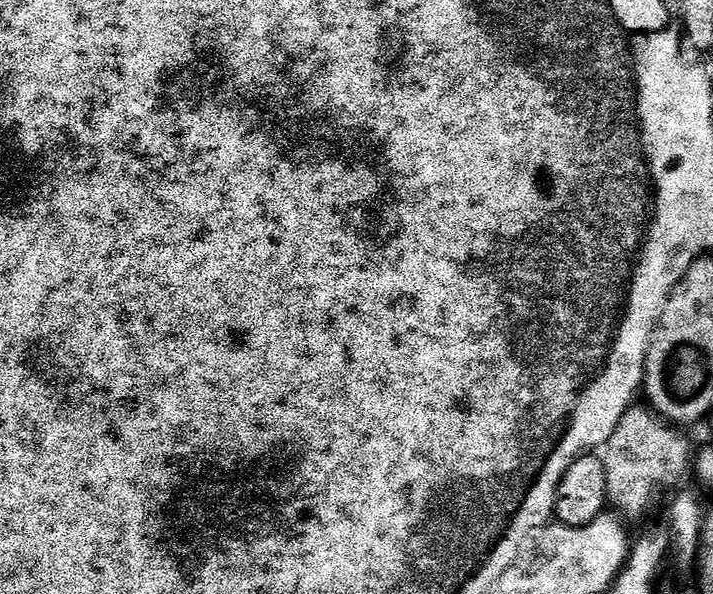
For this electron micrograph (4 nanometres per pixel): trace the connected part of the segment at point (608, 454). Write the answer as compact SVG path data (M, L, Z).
M633 406L622 418L622 422L610 434L610 438L604 443L602 451L599 453L600 461L604 467L604 491L609 505L617 508L625 521L640 520L648 512L648 507L656 500L656 491L659 488L668 488L671 484L676 484L684 476L684 471L689 471L690 465L694 460L694 451L688 445L688 440L683 436L679 427L673 426L660 419L654 412L647 407L639 408Z

